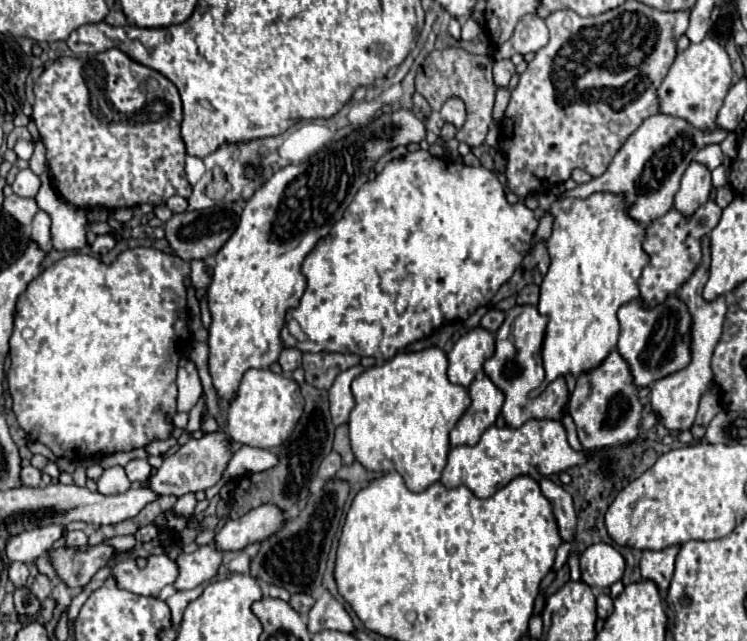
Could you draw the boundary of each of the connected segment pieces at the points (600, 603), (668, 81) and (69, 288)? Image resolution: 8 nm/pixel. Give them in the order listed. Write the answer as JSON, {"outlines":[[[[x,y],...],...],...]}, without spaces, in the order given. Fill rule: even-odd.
{"outlines":[[[[601,593],[601,595],[597,597],[597,617],[599,617],[599,619],[607,619],[607,617],[611,615],[611,611],[613,611],[613,601],[611,601],[611,597],[609,597],[607,593]]],[[[705,37],[701,43],[689,45],[685,51],[677,53],[667,77],[663,79],[661,87],[657,89],[659,95],[659,113],[673,115],[679,119],[685,119],[695,129],[701,129],[705,133],[711,133],[717,127],[717,113],[723,105],[725,93],[731,87],[731,61],[725,53],[725,49],[711,37]]],[[[135,247],[135,249],[127,249],[123,251],[113,263],[105,265],[103,261],[87,255],[87,253],[71,253],[67,257],[63,257],[61,261],[57,261],[55,265],[47,267],[39,277],[35,277],[27,291],[19,297],[17,303],[17,315],[15,315],[15,329],[11,335],[11,349],[9,349],[9,359],[11,359],[11,369],[7,375],[9,381],[9,393],[13,399],[13,411],[17,415],[17,423],[19,427],[33,437],[35,441],[45,443],[47,447],[51,447],[51,451],[57,457],[71,457],[73,453],[73,461],[77,459],[77,455],[81,455],[79,449],[85,449],[89,443],[93,445],[91,451],[83,451],[85,455],[109,455],[109,453],[127,453],[139,447],[147,447],[153,441],[165,441],[173,435],[173,417],[177,413],[175,409],[175,401],[177,401],[177,385],[175,385],[175,377],[177,377],[177,367],[179,361],[183,357],[183,349],[187,351],[187,339],[189,339],[189,311],[187,311],[187,297],[185,297],[185,285],[183,279],[189,273],[189,265],[175,257],[175,255],[167,255],[155,249],[147,249],[147,247]],[[25,327],[31,327],[35,331],[33,339],[23,339],[21,331]]]]}

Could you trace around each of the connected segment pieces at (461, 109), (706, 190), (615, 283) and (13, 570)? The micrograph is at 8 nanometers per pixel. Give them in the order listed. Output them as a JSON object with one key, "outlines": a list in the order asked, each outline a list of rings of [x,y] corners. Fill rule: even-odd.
{"outlines":[[[[459,97],[447,99],[447,103],[441,109],[441,119],[453,123],[459,129],[465,123],[465,103]]],[[[693,161],[681,179],[681,189],[675,195],[675,209],[679,209],[683,215],[691,215],[699,205],[709,201],[711,191],[711,171]]],[[[551,193],[539,195],[539,207],[543,211],[551,211],[555,217],[553,233],[547,241],[551,265],[547,275],[541,283],[541,297],[539,297],[539,313],[549,317],[545,339],[541,347],[545,378],[539,387],[529,394],[531,399],[539,396],[551,381],[557,377],[567,375],[583,375],[597,369],[605,357],[615,349],[619,339],[619,321],[617,309],[625,303],[639,299],[637,281],[641,277],[643,267],[647,265],[647,255],[643,255],[641,241],[643,241],[643,227],[635,223],[627,215],[627,207],[621,195],[611,193],[595,193],[589,199],[557,199]]],[[[11,563],[11,567],[9,567],[9,583],[13,587],[17,587],[17,589],[23,587],[25,581],[27,581],[27,575],[29,575],[29,571],[27,571],[25,563]]]]}

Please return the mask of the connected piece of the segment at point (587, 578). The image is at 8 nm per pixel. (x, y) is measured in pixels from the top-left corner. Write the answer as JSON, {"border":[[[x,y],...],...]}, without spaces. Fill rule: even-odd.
{"border":[[[595,543],[581,553],[581,579],[591,587],[611,587],[623,577],[625,559],[609,543]]]}

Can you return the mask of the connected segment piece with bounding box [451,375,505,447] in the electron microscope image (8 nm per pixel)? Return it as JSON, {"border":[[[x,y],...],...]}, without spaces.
{"border":[[[481,375],[469,385],[471,405],[451,431],[451,447],[475,445],[481,433],[495,423],[505,403],[503,391],[487,377]]]}

